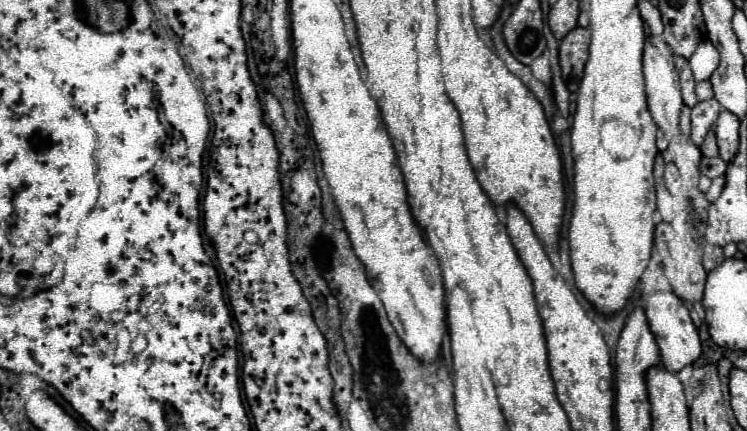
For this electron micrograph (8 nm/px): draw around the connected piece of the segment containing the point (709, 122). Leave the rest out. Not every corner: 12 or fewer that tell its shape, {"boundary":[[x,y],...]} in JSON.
{"boundary":[[715,98],[691,110],[691,142],[703,144],[715,124],[721,104]]}

